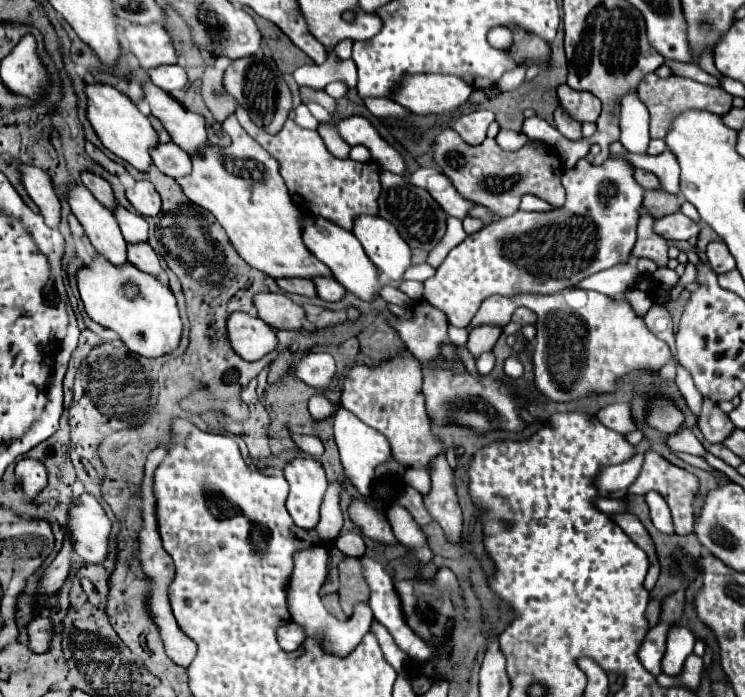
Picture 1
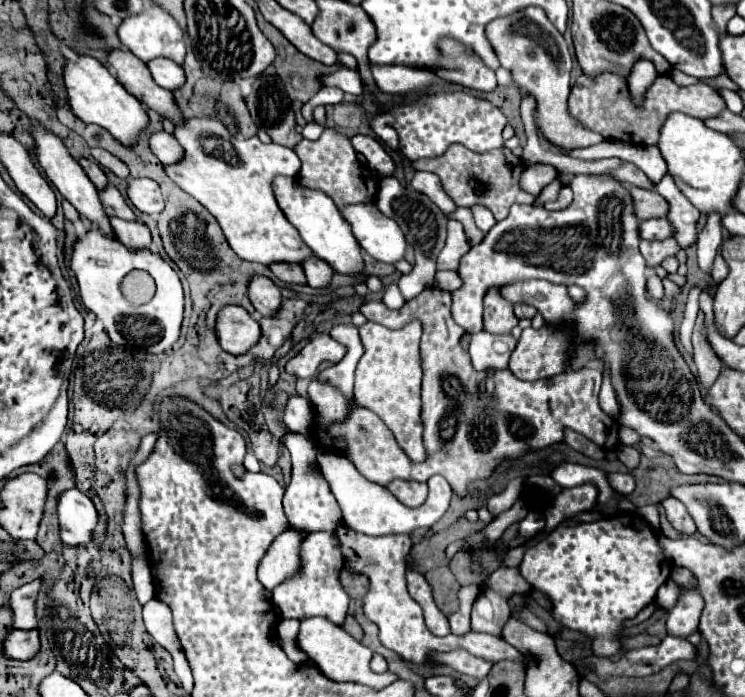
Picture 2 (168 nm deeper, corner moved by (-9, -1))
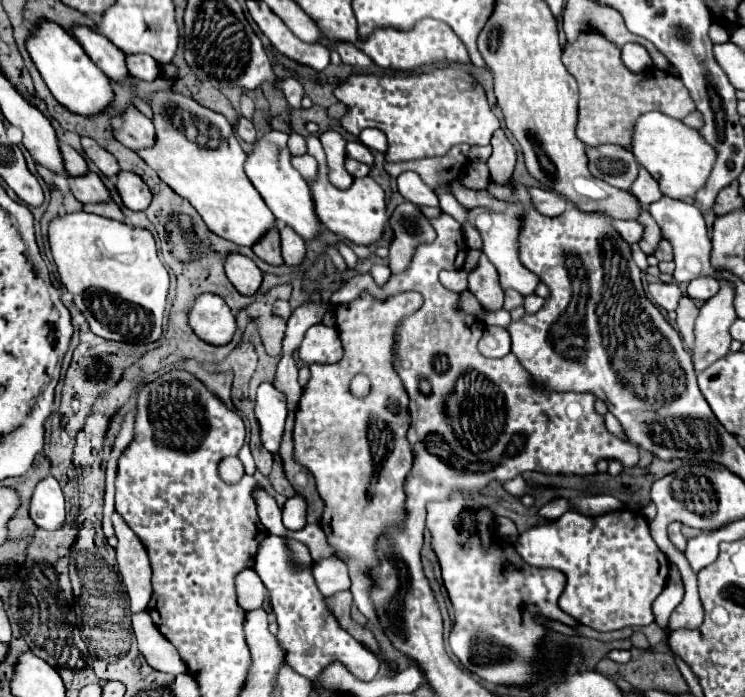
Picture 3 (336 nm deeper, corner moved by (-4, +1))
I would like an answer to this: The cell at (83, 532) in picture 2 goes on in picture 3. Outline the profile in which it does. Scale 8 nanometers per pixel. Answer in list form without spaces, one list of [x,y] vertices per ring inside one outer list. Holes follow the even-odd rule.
[[[53,476],[43,478],[31,496],[29,516],[37,528],[57,530],[65,520],[65,498],[59,482]]]

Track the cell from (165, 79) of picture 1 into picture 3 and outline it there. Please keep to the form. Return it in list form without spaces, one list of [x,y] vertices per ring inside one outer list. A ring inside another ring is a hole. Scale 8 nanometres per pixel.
[[[127,54],[125,56],[127,60],[127,70],[133,78],[137,80],[155,80],[159,78],[161,74],[161,66],[151,58],[151,56],[145,56],[145,54]]]

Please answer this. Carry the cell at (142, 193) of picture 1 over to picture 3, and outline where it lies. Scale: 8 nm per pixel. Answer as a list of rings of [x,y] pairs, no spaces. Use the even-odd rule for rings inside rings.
[[[119,172],[115,188],[129,210],[147,210],[151,204],[151,192],[147,184],[133,172]]]

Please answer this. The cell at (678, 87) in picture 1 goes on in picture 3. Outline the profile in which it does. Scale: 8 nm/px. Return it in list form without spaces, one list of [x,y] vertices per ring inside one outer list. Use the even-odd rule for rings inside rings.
[[[595,28],[581,32],[575,42],[565,42],[561,60],[579,86],[579,118],[575,132],[577,138],[587,146],[619,144],[629,148],[633,120],[637,120],[637,116],[657,110],[681,120],[695,110],[693,100],[689,100],[687,88],[677,76],[653,66],[641,74],[627,70],[621,62],[619,46],[609,42]]]

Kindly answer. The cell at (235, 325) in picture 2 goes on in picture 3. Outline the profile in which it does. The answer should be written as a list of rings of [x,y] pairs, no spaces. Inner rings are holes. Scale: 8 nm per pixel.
[[[201,294],[195,298],[187,314],[189,328],[207,344],[227,344],[235,332],[235,316],[229,312],[225,300],[215,294]]]

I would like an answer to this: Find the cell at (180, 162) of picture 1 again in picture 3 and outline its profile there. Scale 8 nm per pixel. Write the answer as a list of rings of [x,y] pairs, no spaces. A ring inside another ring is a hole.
[[[127,106],[121,112],[123,124],[119,128],[111,128],[113,136],[131,150],[141,150],[153,144],[153,122],[143,116],[135,106]]]

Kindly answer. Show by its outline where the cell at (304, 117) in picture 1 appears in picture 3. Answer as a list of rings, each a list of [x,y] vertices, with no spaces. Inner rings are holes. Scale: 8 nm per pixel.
[[[307,136],[307,152],[317,160],[319,164],[319,176],[317,180],[309,182],[309,188],[311,188],[311,196],[313,196],[313,204],[315,204],[315,212],[317,212],[317,218],[321,220],[323,226],[327,226],[333,234],[337,236],[343,236],[355,244],[361,244],[361,246],[369,246],[373,242],[377,242],[383,234],[383,226],[387,222],[387,214],[385,214],[385,194],[381,190],[381,186],[365,176],[365,178],[359,178],[353,182],[351,188],[347,190],[339,190],[335,188],[329,178],[327,178],[327,160],[325,160],[325,152],[323,152],[323,146],[319,142],[317,136]]]

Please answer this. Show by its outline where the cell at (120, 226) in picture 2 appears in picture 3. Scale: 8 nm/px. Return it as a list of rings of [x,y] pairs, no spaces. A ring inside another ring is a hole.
[[[113,200],[97,202],[97,204],[85,204],[83,210],[91,212],[91,214],[101,214],[105,218],[113,218],[113,220],[121,220],[123,222],[123,212],[119,210],[119,206]]]

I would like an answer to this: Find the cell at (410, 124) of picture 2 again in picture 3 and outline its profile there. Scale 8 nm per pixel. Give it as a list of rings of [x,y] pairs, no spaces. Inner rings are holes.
[[[433,68],[425,74],[411,74],[411,76],[375,76],[375,74],[351,74],[343,84],[335,88],[335,98],[347,106],[347,112],[341,118],[341,126],[359,136],[365,128],[379,128],[385,132],[389,150],[389,162],[403,162],[403,160],[417,160],[429,156],[441,156],[455,144],[479,144],[487,146],[493,132],[499,128],[499,120],[487,104],[487,96],[483,86],[465,70],[461,68]]]

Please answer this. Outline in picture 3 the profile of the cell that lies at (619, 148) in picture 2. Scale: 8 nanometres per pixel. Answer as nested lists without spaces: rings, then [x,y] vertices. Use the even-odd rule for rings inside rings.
[[[645,168],[639,170],[639,176],[637,180],[633,182],[631,186],[631,194],[643,204],[643,206],[649,206],[657,200],[661,200],[661,192],[657,188],[657,182],[649,176],[649,172],[645,172]]]

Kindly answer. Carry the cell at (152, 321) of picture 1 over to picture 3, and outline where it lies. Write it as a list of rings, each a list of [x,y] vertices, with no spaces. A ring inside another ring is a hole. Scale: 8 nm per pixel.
[[[73,212],[51,220],[47,238],[59,280],[73,294],[91,332],[107,340],[129,340],[129,344],[149,344],[161,338],[169,272],[159,260],[153,234],[147,228]]]

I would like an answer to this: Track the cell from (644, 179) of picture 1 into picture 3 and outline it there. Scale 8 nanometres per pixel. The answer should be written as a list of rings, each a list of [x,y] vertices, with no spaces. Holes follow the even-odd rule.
[[[607,144],[597,148],[587,148],[587,158],[589,158],[589,172],[595,178],[615,188],[629,190],[633,180],[637,178],[639,164],[631,154],[631,150],[623,146],[611,146],[609,150]]]

